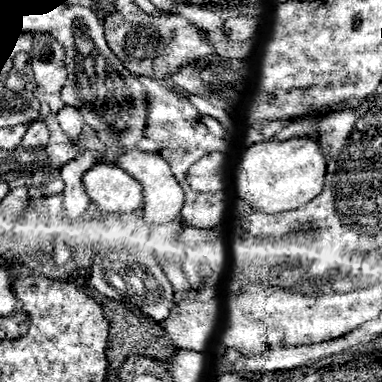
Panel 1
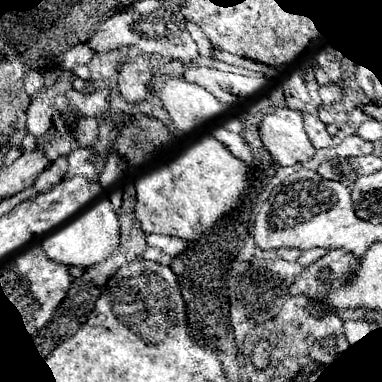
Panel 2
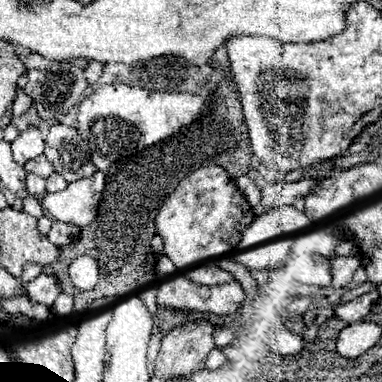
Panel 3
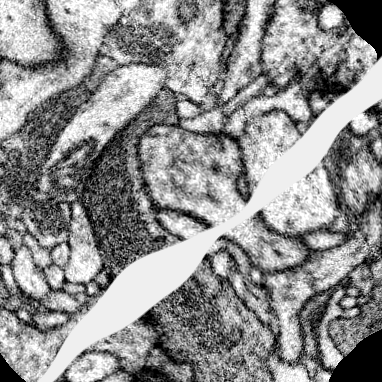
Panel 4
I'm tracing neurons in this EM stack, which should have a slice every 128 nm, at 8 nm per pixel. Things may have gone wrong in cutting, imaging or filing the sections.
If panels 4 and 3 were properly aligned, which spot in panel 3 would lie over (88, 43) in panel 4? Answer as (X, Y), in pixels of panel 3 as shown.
(228, 42)

